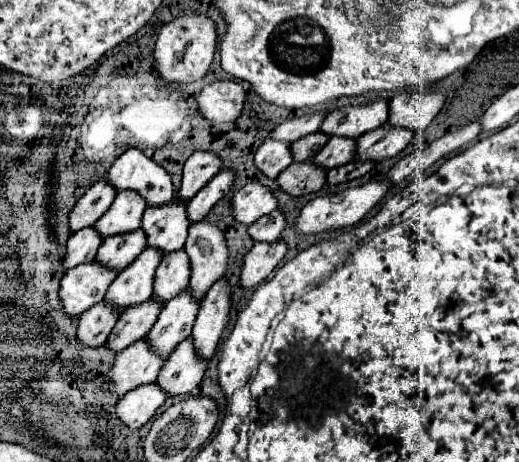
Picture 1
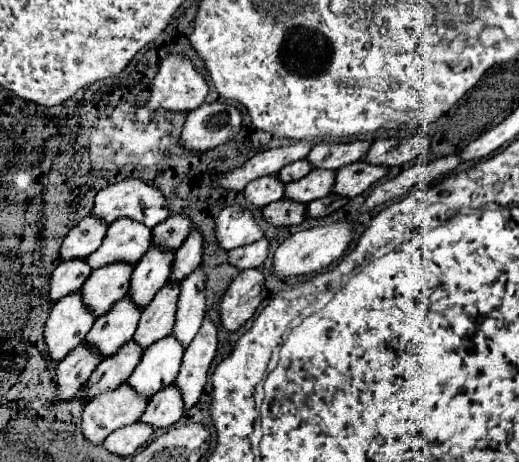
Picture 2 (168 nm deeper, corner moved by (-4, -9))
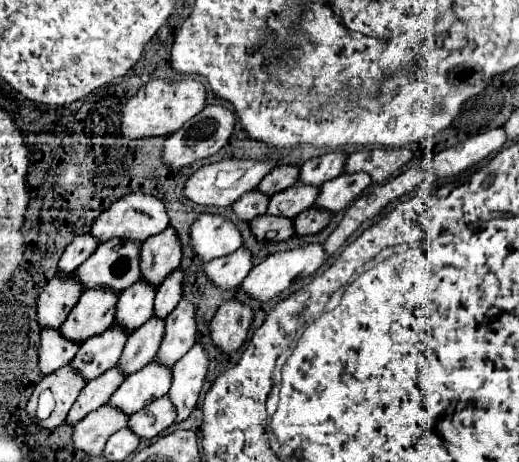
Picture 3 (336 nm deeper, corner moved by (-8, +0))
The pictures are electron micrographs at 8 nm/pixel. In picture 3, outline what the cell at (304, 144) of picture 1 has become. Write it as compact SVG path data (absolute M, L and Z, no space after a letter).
M278 165L274 167L258 185L258 191L264 195L274 195L276 191L288 189L300 179L300 169L296 165Z

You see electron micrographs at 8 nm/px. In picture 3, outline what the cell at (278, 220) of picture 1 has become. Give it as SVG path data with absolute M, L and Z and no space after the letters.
M240 247L232 255L212 259L204 265L208 279L222 289L236 289L250 269L252 269L252 253L246 247Z

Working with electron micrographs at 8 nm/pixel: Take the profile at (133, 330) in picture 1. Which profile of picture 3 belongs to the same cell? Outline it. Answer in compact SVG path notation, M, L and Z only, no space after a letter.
M112 367L112 371L106 371L106 375L100 375L100 379L92 379L92 383L86 383L76 403L72 405L66 421L74 425L90 411L108 403L112 391L116 391L116 387L120 387L122 381L124 381L124 375L120 375L120 367Z

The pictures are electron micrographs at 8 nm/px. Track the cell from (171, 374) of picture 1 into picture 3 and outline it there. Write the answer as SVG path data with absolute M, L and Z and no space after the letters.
M168 397L156 399L156 403L140 409L136 415L130 417L128 427L136 431L142 439L152 439L160 435L164 429L168 429L176 421L176 407L172 407L172 401Z

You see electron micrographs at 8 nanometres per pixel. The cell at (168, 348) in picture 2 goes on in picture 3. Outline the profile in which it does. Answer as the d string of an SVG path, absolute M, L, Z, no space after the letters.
M156 359L148 363L148 367L142 367L136 375L128 375L124 383L114 391L110 397L110 403L124 413L132 415L152 403L154 399L168 393L168 387L172 383L172 369L160 367Z

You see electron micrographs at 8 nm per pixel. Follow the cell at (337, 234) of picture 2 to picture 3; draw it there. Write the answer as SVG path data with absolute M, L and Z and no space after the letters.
M306 243L306 245L296 247L296 249L276 251L276 253L268 255L260 265L252 267L252 271L248 273L248 277L242 283L242 289L248 295L252 295L252 297L256 297L260 301L266 301L270 297L276 297L280 291L288 289L288 285L292 283L292 279L302 279L302 277L308 277L314 271L318 271L320 265L326 259L328 259L328 253L324 251L324 245L322 243Z

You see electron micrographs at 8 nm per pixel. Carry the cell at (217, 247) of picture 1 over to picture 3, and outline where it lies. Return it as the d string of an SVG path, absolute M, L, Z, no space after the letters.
M180 299L172 315L168 315L166 319L166 333L156 357L164 365L172 367L196 343L196 337L198 325L196 313L192 311L192 303L188 303L188 299Z

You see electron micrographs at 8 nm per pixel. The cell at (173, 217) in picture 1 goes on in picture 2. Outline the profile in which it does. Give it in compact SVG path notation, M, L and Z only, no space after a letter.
M152 246L148 250L148 256L136 264L132 278L130 278L130 300L144 310L156 292L164 286L164 280L168 278L168 268L172 268L172 256L164 256L164 252L152 252Z

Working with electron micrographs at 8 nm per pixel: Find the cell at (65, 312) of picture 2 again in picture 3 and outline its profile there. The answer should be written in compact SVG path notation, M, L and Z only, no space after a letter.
M60 329L56 331L42 331L40 341L40 371L44 375L56 371L64 363L70 363L78 351L80 343L72 343L70 339L64 339L60 335Z

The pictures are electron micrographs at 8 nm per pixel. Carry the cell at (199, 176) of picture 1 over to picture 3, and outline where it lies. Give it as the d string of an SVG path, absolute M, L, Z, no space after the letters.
M174 227L164 229L160 235L152 235L152 239L142 243L142 279L150 281L158 287L168 273L172 273L182 259L182 245Z

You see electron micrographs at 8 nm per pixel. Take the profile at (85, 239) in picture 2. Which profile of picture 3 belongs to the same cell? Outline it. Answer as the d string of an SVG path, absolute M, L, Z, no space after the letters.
M80 233L74 237L74 241L64 249L62 257L60 257L60 273L68 275L72 271L76 271L76 267L80 267L80 263L84 263L94 251L96 251L96 239L92 239L92 233Z

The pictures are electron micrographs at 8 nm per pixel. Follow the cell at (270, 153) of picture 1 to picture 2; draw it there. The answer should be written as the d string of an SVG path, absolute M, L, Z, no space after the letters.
M264 176L264 180L254 180L242 192L242 196L254 208L264 208L264 206L280 200L282 194L284 194L284 184L280 184L280 180L276 180L276 176Z

